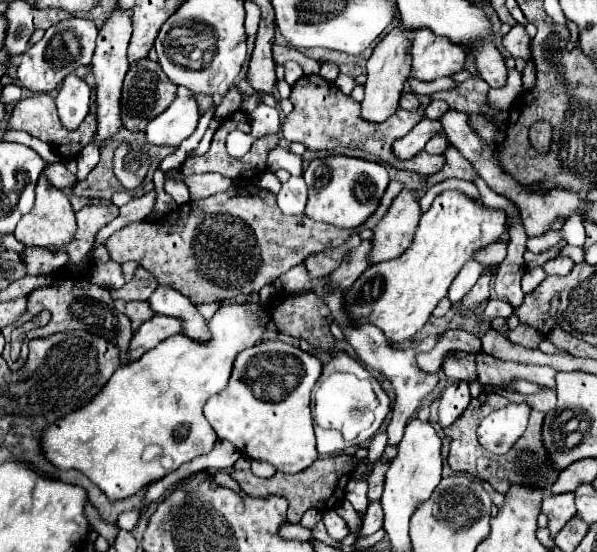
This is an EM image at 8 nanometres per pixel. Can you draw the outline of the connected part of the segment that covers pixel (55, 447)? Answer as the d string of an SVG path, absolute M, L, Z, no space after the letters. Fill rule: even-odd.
M262 303L222 305L208 321L210 341L192 341L192 337L184 337L182 333L178 333L168 337L154 349L146 351L138 361L118 367L108 385L96 399L92 399L92 403L72 411L68 417L44 429L42 451L46 459L60 469L82 471L112 501L116 501L138 493L142 487L162 479L170 471L178 469L182 463L210 453L218 437L206 421L202 407L212 395L226 389L232 377L232 365L236 361L236 355L244 349L250 349L252 345L258 345L270 321L272 311L266 309Z

